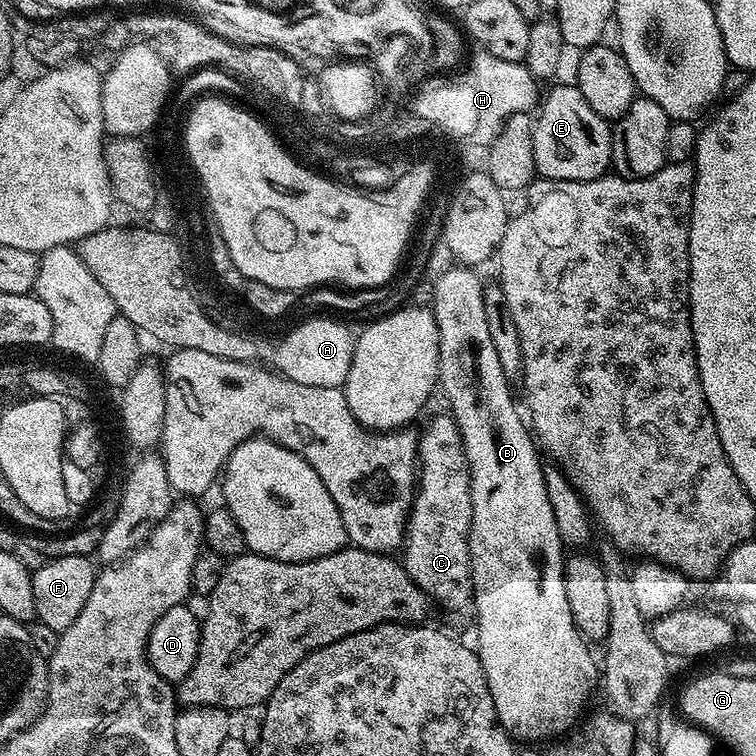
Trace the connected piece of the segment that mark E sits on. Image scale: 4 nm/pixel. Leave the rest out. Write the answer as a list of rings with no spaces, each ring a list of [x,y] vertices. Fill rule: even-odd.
[[[575,83],[560,84],[539,101],[534,116],[534,162],[537,173],[546,180],[596,180],[609,171],[612,128],[609,121],[594,114]]]

